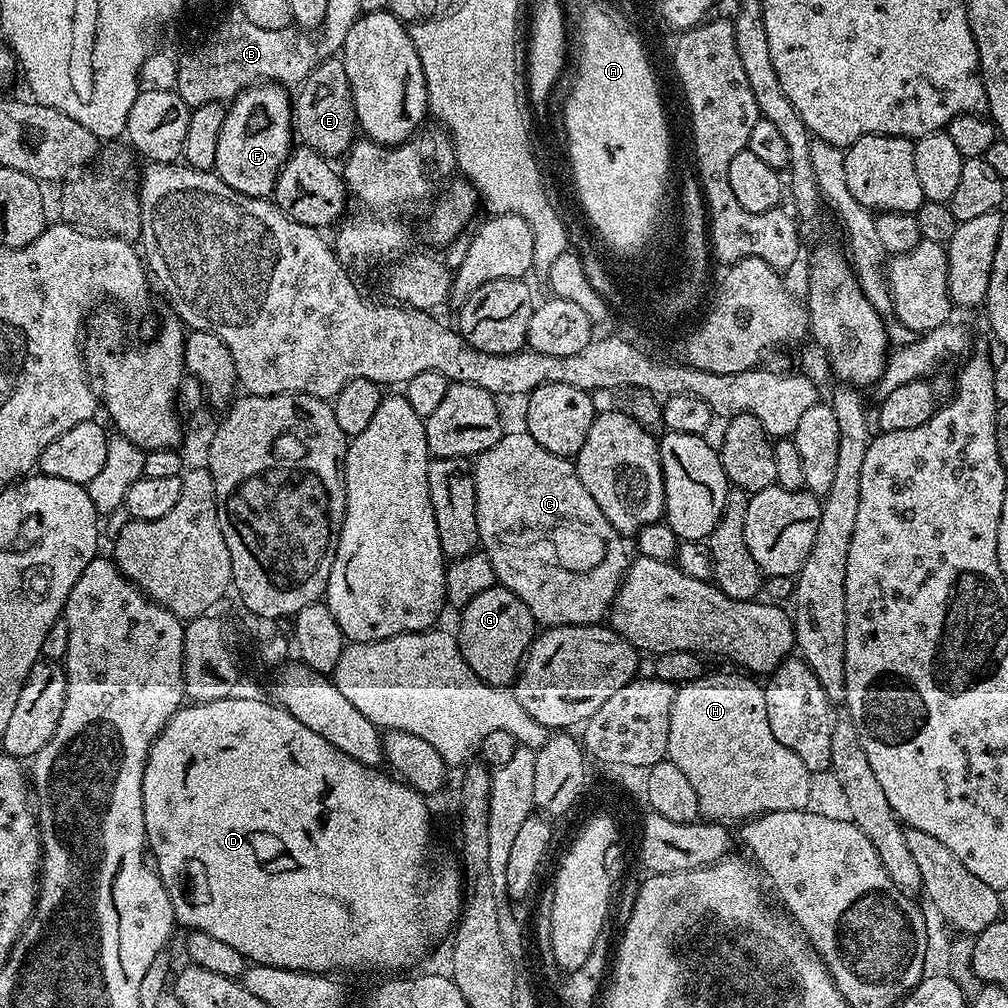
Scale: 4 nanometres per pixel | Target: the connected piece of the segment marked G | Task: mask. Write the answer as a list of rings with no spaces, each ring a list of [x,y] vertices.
[[[497,586],[490,590],[482,590],[482,594],[470,598],[470,602],[463,605],[459,612],[458,641],[462,658],[469,664],[470,670],[478,678],[494,687],[511,685],[520,670],[520,663],[524,660],[524,655],[528,653],[528,647],[532,644],[532,637],[538,632],[538,621],[530,614],[530,610],[526,610],[526,602],[522,602],[522,598],[515,596],[510,589]]]

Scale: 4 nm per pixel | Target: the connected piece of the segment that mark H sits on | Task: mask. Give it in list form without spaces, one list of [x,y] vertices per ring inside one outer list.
[[[708,678],[690,681],[676,689],[674,706],[670,710],[670,742],[667,759],[672,760],[686,774],[694,794],[698,794],[700,811],[712,822],[743,822],[767,812],[804,810],[812,796],[812,780],[806,762],[786,750],[770,730],[766,718],[764,689],[758,683],[736,680],[733,684],[711,684]]]

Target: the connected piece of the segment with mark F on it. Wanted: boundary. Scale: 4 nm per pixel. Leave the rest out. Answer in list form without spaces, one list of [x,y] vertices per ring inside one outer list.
[[[257,82],[243,88],[227,105],[228,113],[218,133],[218,154],[215,173],[234,190],[247,196],[268,198],[276,191],[276,179],[282,166],[288,160],[288,154],[294,147],[294,127],[292,124],[293,97],[288,96],[289,89],[275,82]]]

